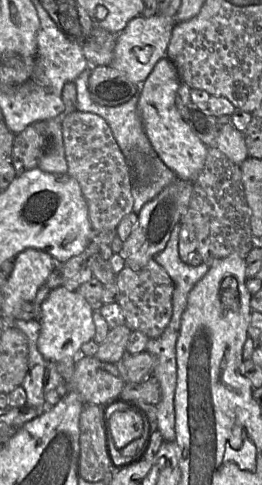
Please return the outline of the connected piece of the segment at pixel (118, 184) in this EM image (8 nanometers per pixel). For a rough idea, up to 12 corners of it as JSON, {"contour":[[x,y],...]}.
{"contour":[[61,119],[68,174],[95,232],[133,212],[132,173],[108,123]]}

